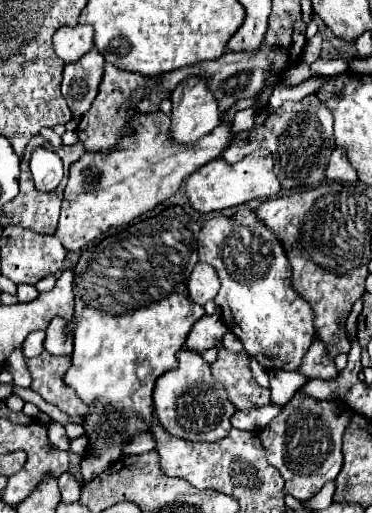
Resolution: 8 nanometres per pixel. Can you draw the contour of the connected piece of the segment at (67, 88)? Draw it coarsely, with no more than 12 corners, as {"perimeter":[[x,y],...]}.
{"perimeter":[[91,49],[65,65],[63,97],[75,119],[99,91],[105,59]]}

